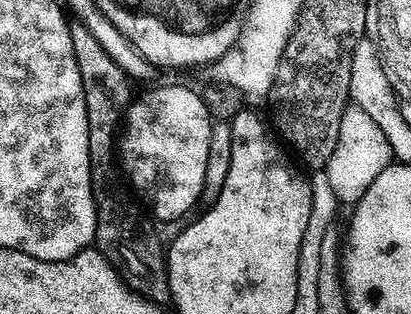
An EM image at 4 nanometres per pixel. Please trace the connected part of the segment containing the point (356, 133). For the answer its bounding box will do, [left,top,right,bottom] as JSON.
[326,108,393,206]

